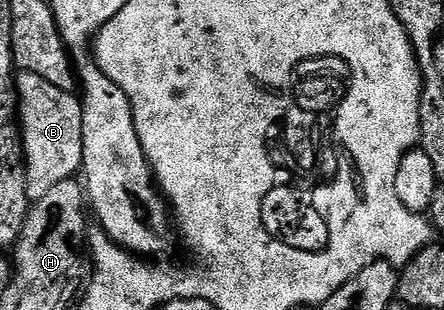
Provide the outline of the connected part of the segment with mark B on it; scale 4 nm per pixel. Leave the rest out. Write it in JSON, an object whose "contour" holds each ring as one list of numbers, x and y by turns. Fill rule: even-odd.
{"contour":[[23,72,16,76,16,97,20,131,24,137,26,196,29,203,34,203,83,167,82,108,73,91,54,88,50,80]]}

